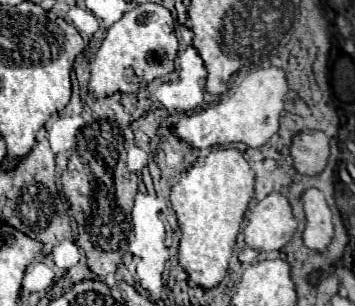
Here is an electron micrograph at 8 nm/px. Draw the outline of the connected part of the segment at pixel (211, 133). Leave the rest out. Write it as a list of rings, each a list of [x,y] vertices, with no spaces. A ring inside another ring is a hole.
[[[268,67],[268,69],[252,71],[246,75],[240,87],[234,93],[230,93],[228,99],[220,101],[214,107],[202,109],[194,115],[184,115],[176,125],[176,135],[198,149],[208,149],[214,145],[226,145],[238,141],[246,143],[248,147],[262,147],[278,131],[278,119],[284,109],[286,93],[288,93],[288,83],[282,69]]]

